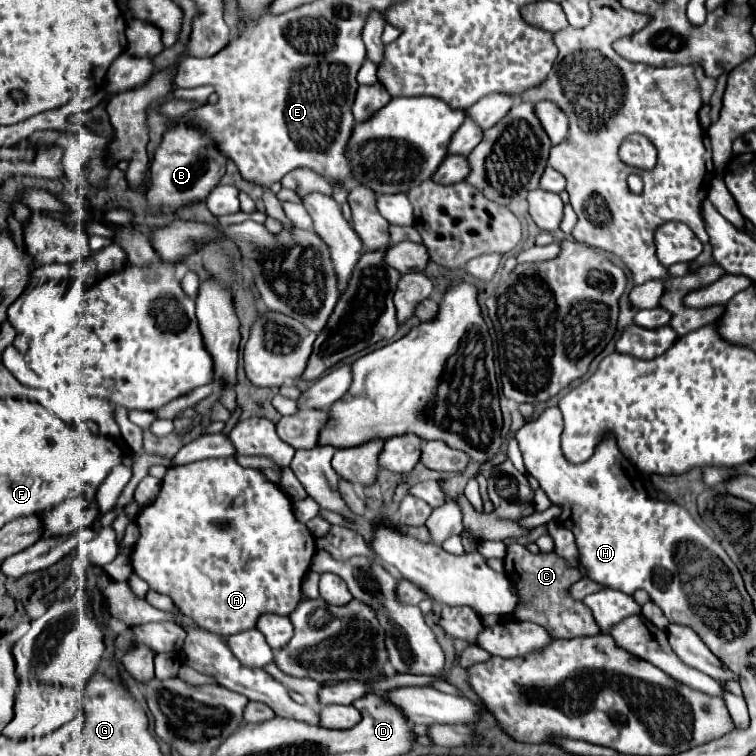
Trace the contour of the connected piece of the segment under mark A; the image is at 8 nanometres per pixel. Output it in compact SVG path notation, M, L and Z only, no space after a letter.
M213 457L213 459L201 459L189 465L181 465L181 467L169 467L165 477L163 477L163 487L159 491L159 497L145 509L141 509L139 517L137 517L137 525L141 529L141 537L133 547L131 553L131 561L133 561L133 569L139 577L143 577L151 589L165 593L173 599L173 603L177 605L179 611L183 611L185 615L193 617L193 621L199 623L199 627L211 631L211 633L219 633L223 637L253 629L259 615L263 613L277 613L277 615L289 615L291 611L295 611L297 603L299 603L299 591L301 591L301 581L309 571L311 559L317 553L317 545L315 545L315 537L311 535L311 531L295 517L293 513L293 505L291 499L279 489L279 485L271 485L271 481L267 481L267 477L263 477L263 473L259 469L249 469L249 467L241 467L235 457Z

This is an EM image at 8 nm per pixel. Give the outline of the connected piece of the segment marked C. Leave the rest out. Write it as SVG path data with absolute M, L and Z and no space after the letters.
M521 543L509 545L503 561L505 561L507 577L511 577L515 589L523 593L523 601L527 601L527 605L519 605L519 609L515 609L515 617L519 617L519 621L533 621L545 627L553 639L571 639L579 635L599 633L599 625L595 625L591 609L587 609L581 601L575 601L567 595L571 583L581 579L581 573L577 569L567 567L567 563L561 557L557 557L553 551L533 555Z

